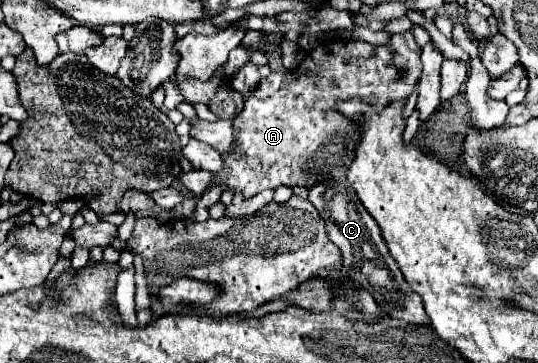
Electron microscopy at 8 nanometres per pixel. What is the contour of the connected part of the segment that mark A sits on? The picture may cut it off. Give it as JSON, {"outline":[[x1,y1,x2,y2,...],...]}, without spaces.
{"outline":[[404,31,390,35,390,41,386,45,370,45,364,41,336,41,332,45,318,47,310,53,310,73,308,73,308,63,302,65,304,69,298,67,294,71,284,71,284,73,272,71,268,77,260,81,260,87,248,97,246,111,234,117,232,153,228,153,228,157,224,159,222,169,214,173,210,187,218,185,224,191,242,193,248,199,264,189,278,189,280,185,310,189,316,183,344,177,348,165,356,155,356,145,360,143,360,127,352,119,344,117,338,111,336,103,340,99,348,101,356,97,356,99,364,99,380,113,392,101,406,101,412,95,422,75,420,51,422,49,414,41,412,31]]}

